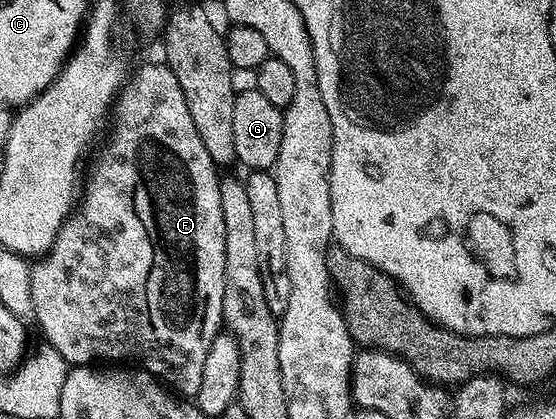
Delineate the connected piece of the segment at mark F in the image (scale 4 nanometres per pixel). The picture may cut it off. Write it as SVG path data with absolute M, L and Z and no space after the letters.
M158 63L145 65L136 73L114 100L109 142L98 155L93 174L84 178L79 204L49 252L32 262L32 318L47 344L63 355L66 366L125 363L130 357L134 366L146 369L158 382L193 399L203 380L207 350L223 329L221 177L195 131L175 71Z

